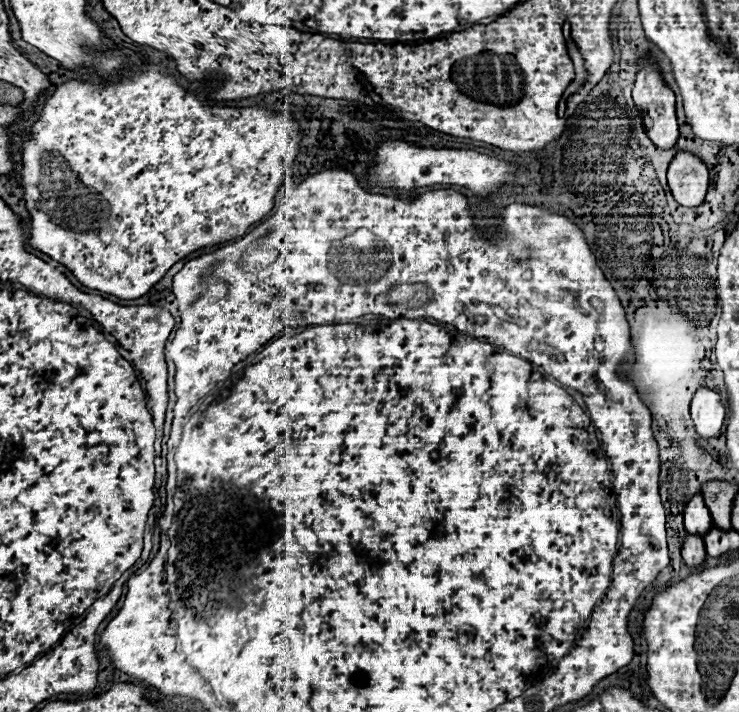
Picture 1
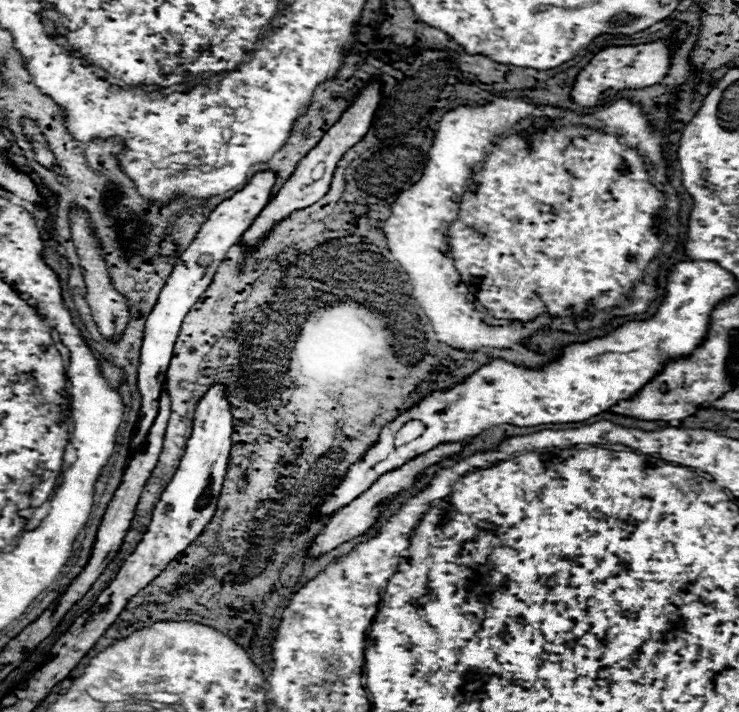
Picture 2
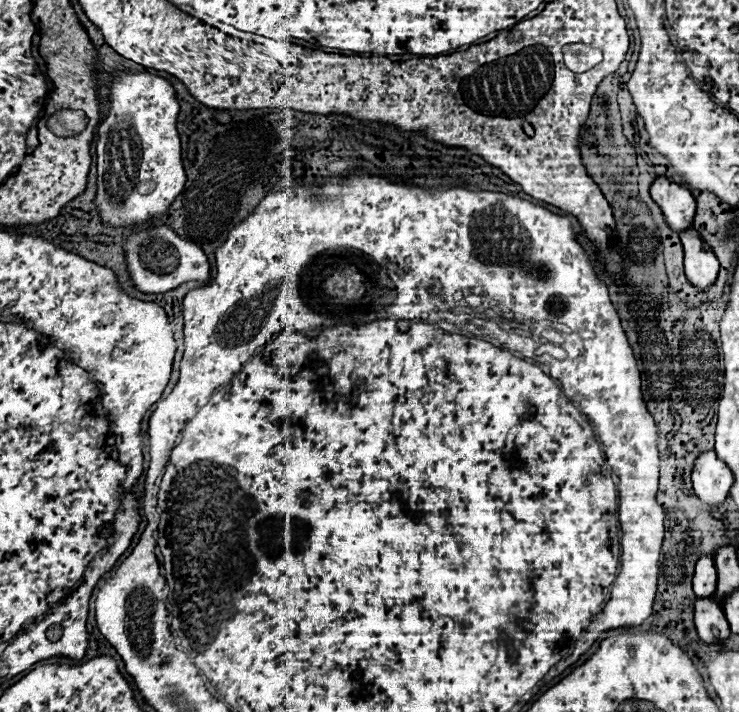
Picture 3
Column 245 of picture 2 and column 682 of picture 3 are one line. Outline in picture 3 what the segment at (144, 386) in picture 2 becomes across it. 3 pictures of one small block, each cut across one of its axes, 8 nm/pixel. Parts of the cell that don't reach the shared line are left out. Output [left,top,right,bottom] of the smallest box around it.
[650,178,696,232]

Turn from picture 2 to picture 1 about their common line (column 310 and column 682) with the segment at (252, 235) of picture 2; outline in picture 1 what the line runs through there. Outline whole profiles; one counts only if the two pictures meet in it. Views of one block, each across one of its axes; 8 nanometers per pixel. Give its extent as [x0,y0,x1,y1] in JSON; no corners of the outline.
[668,152,708,208]

